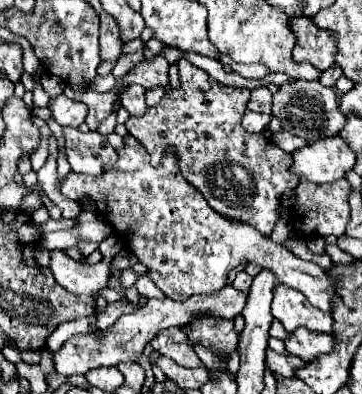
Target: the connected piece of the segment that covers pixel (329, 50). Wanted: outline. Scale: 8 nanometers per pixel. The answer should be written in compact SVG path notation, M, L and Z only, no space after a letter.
M293 18L291 28L297 34L295 56L299 60L307 60L319 70L327 70L329 66L333 66L337 46L331 34L317 28L311 18Z

